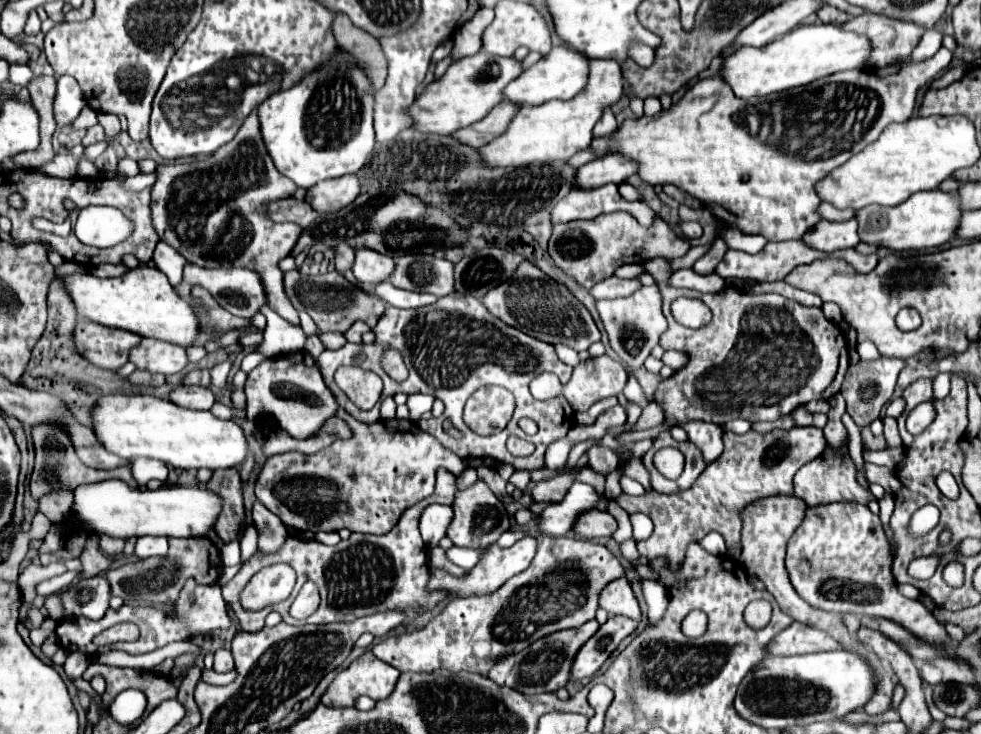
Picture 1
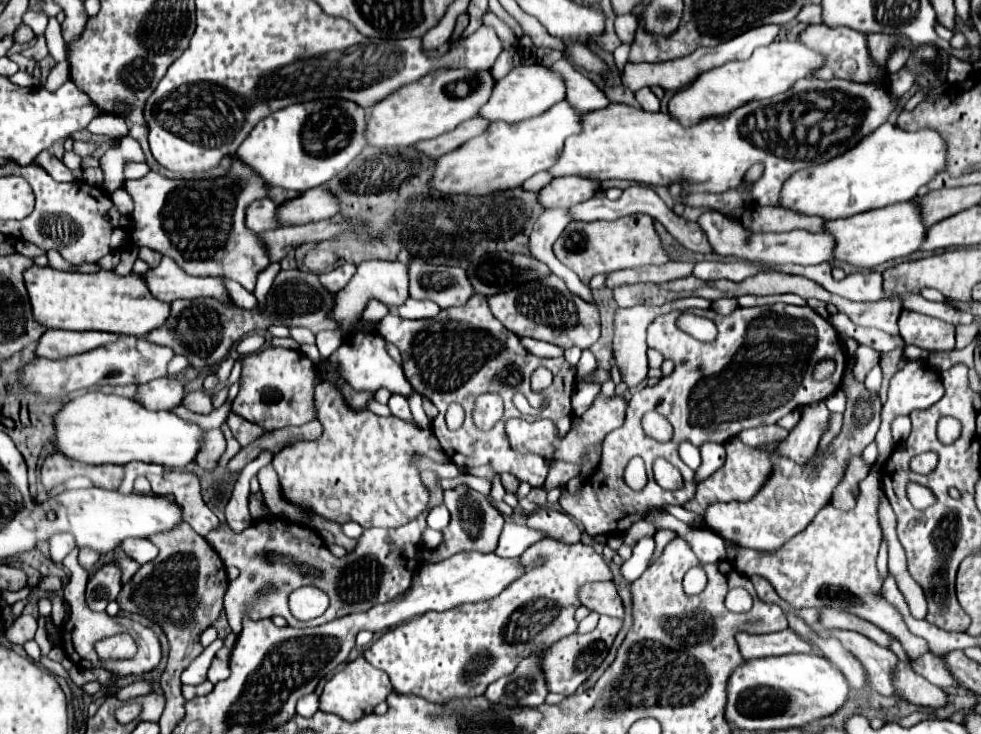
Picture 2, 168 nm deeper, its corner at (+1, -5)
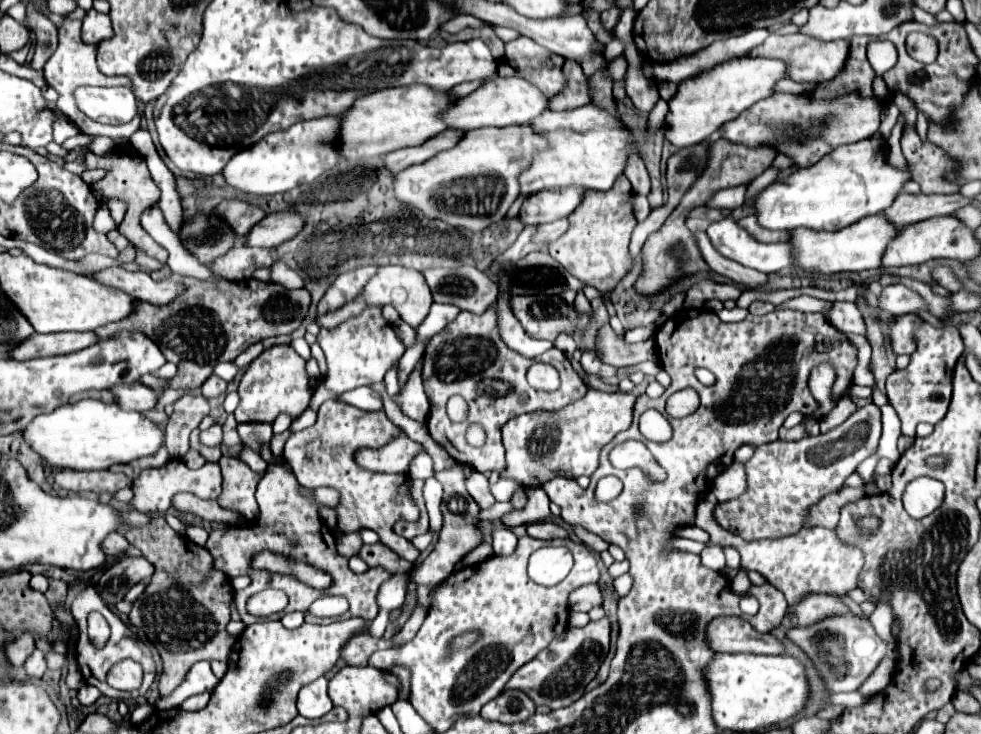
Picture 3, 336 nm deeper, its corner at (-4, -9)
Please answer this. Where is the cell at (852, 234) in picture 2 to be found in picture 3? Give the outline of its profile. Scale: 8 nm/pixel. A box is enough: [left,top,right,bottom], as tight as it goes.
[788,214,896,274]

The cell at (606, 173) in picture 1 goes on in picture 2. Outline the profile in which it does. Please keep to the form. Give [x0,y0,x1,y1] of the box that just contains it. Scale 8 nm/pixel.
[539,176,601,208]

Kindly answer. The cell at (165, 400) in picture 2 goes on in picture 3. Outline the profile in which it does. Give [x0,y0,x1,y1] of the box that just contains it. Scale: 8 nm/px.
[110,384,158,412]

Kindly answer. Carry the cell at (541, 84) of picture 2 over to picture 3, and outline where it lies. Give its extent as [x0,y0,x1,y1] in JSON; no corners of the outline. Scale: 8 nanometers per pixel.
[442,78,546,130]

